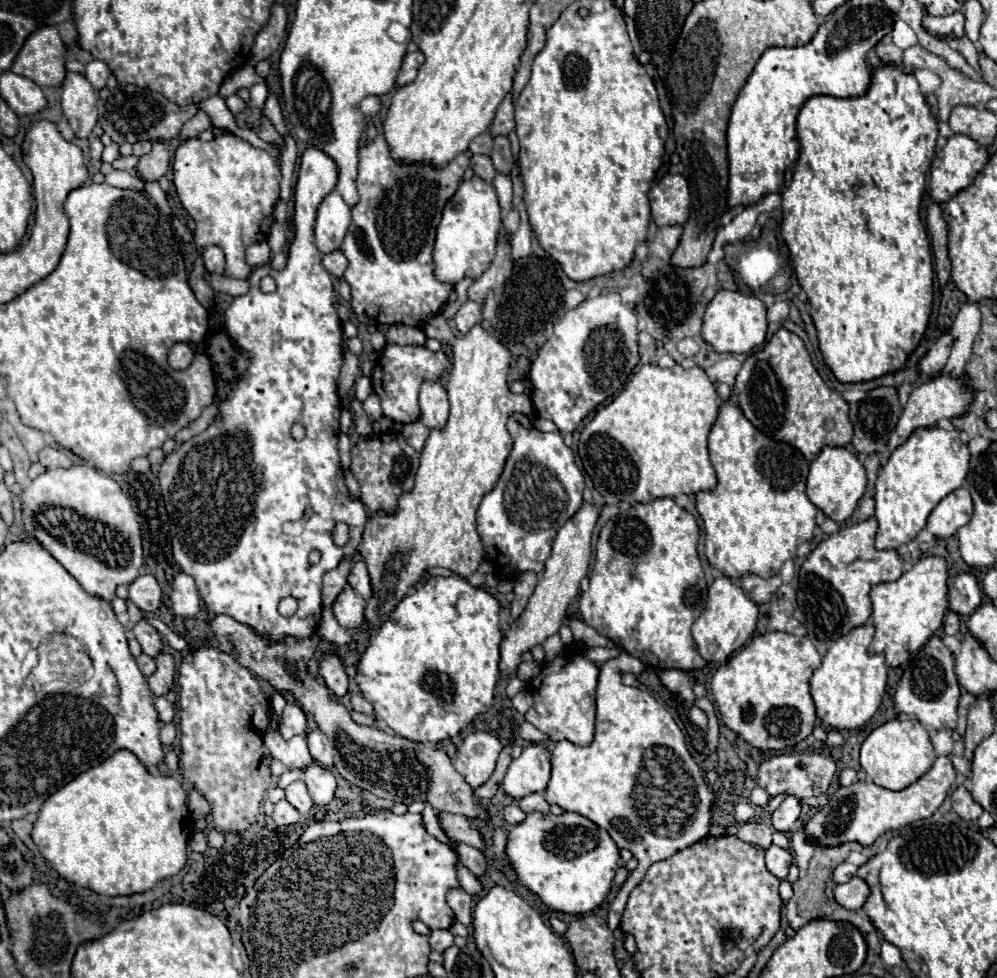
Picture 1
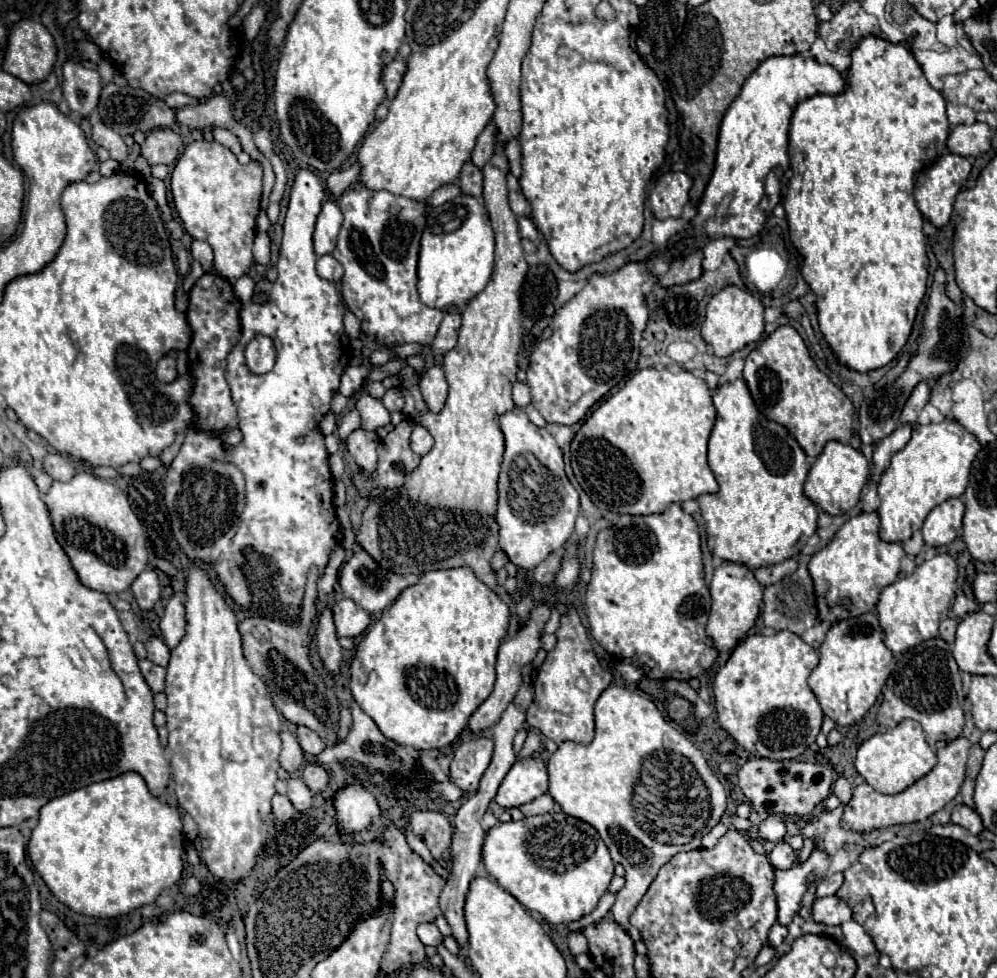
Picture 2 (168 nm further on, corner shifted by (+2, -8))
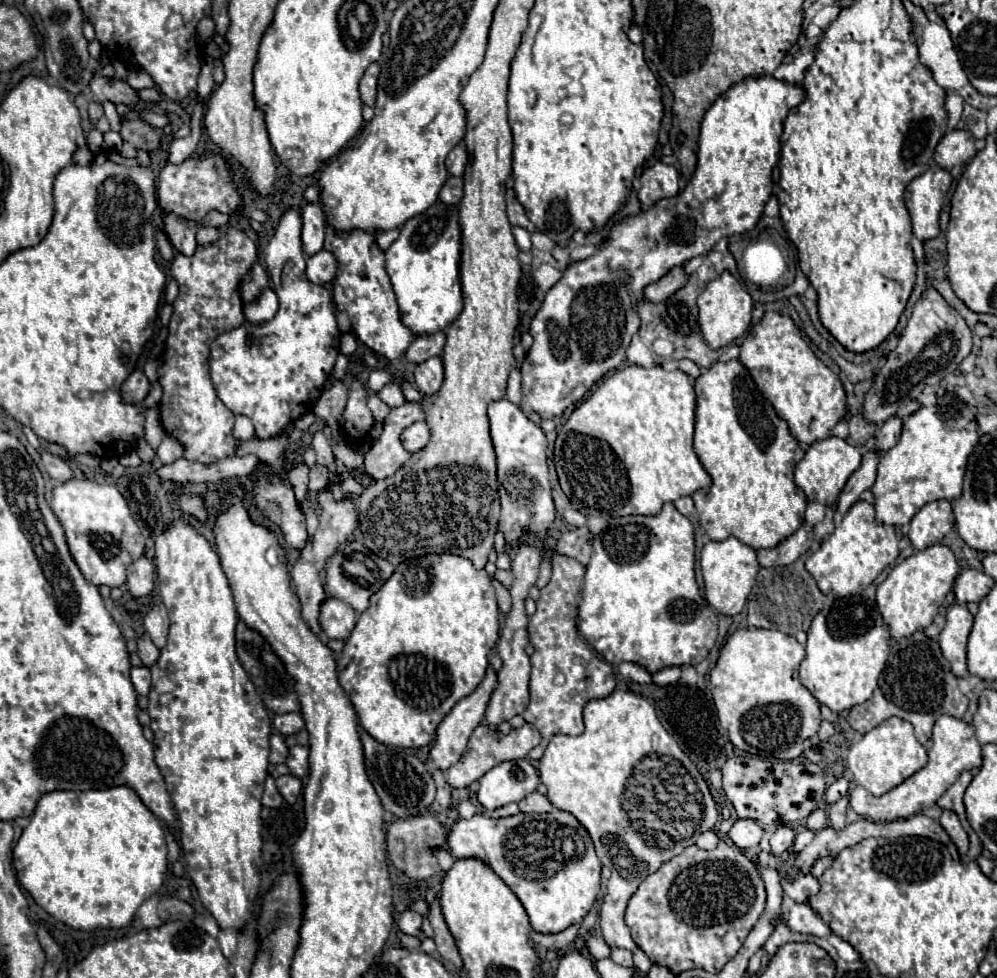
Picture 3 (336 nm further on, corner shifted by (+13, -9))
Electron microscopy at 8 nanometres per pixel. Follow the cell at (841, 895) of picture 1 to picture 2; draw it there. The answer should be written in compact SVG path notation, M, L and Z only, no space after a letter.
M837 896L817 898L813 902L811 916L813 916L815 922L821 922L821 924L827 924L827 926L841 926L843 922L853 918L853 914L849 912L849 906L845 904L845 900L837 898Z

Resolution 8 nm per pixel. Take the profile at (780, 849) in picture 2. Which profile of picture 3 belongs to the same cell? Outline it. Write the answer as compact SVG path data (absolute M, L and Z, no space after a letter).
M780 827L780 829L772 835L772 839L770 839L770 847L772 847L774 857L780 857L782 853L786 853L786 851L790 849L792 841L794 841L794 831L792 831L790 827Z

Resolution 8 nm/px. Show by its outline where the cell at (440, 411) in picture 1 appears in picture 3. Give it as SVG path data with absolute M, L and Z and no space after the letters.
M432 357L432 359L416 365L414 379L416 379L416 387L422 395L426 395L426 397L434 395L440 389L442 379L444 379L444 367L442 367L440 357Z

